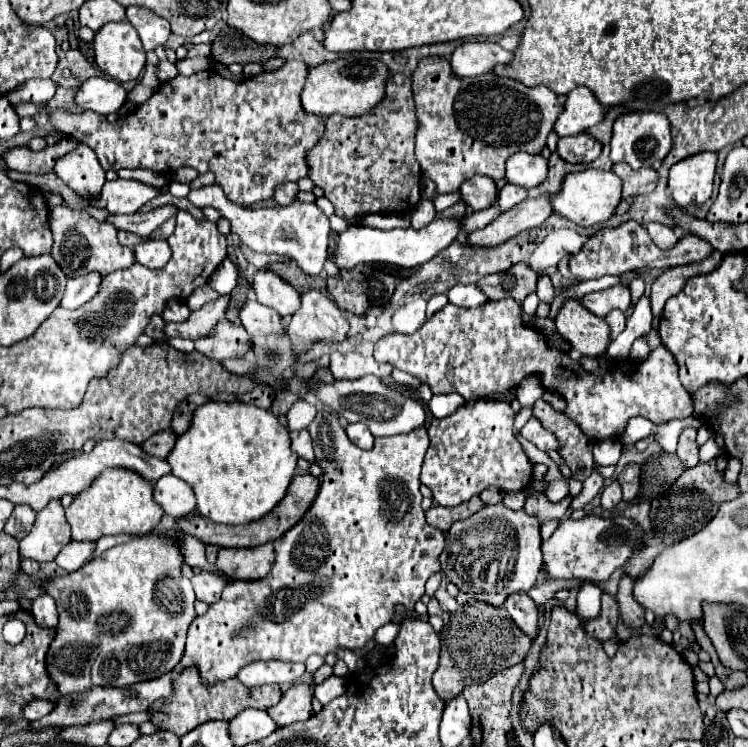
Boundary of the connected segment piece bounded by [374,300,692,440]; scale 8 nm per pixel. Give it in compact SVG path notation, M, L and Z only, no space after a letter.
M488 300L476 308L460 308L446 304L432 318L428 318L414 334L388 334L384 336L374 350L374 358L388 362L398 370L404 370L418 378L422 384L428 384L432 394L452 394L458 392L464 400L482 400L492 394L504 394L522 384L528 376L538 376L540 384L566 400L564 414L574 420L580 430L590 440L608 440L620 438L628 420L634 416L644 416L656 424L672 418L692 416L692 396L686 392L678 378L678 366L668 348L658 346L650 352L644 362L622 362L618 368L612 368L608 374L598 376L586 372L580 362L568 358L566 352L556 350L546 342L546 336L536 328L528 326L522 318L522 306L516 300Z

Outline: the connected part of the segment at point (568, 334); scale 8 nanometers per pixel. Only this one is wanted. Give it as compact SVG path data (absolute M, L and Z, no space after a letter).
M564 300L558 316L556 328L564 340L570 342L572 354L578 358L582 354L590 354L592 358L604 352L610 344L610 332L604 320L592 316L578 300Z

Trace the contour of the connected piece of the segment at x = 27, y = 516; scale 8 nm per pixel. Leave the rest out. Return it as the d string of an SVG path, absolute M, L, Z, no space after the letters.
M26 504L14 506L14 512L12 512L12 516L8 518L4 532L10 534L10 536L14 536L16 540L22 540L22 538L32 530L32 526L34 526L34 516L36 516L36 512L34 512L30 506L26 506Z

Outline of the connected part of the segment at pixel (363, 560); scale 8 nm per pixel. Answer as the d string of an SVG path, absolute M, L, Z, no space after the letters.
M318 412L316 420L308 426L308 432L314 440L316 464L324 474L320 476L318 494L302 520L282 538L274 540L276 562L270 574L252 582L240 580L224 588L220 600L212 604L204 616L198 616L190 624L186 652L172 674L128 688L92 688L92 692L84 692L84 696L60 696L60 702L48 716L32 722L34 730L40 730L42 726L80 726L94 720L110 720L112 716L144 712L154 700L168 696L172 692L176 672L194 662L198 664L204 682L214 684L216 680L234 678L240 668L256 660L306 662L308 656L324 656L334 652L338 646L356 650L372 640L380 626L390 622L396 604L402 604L410 612L414 610L414 604L424 594L426 580L440 570L438 556L444 550L444 532L426 524L424 510L420 506L422 494L418 490L418 476L430 444L426 428L420 426L392 438L376 438L372 450L356 448L348 440L334 412Z

